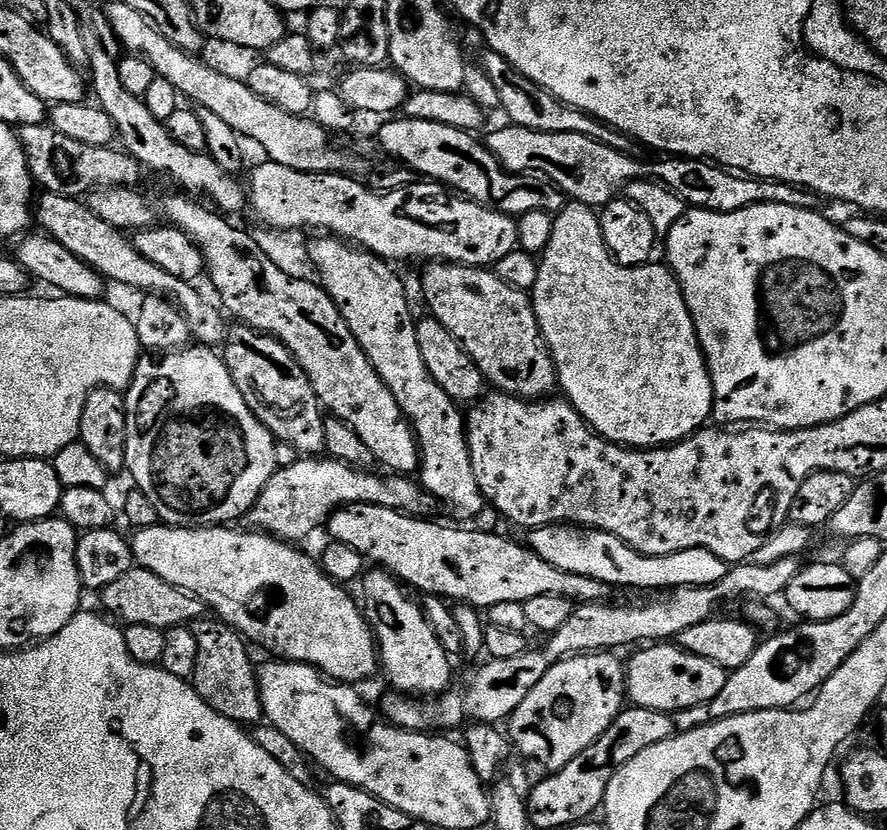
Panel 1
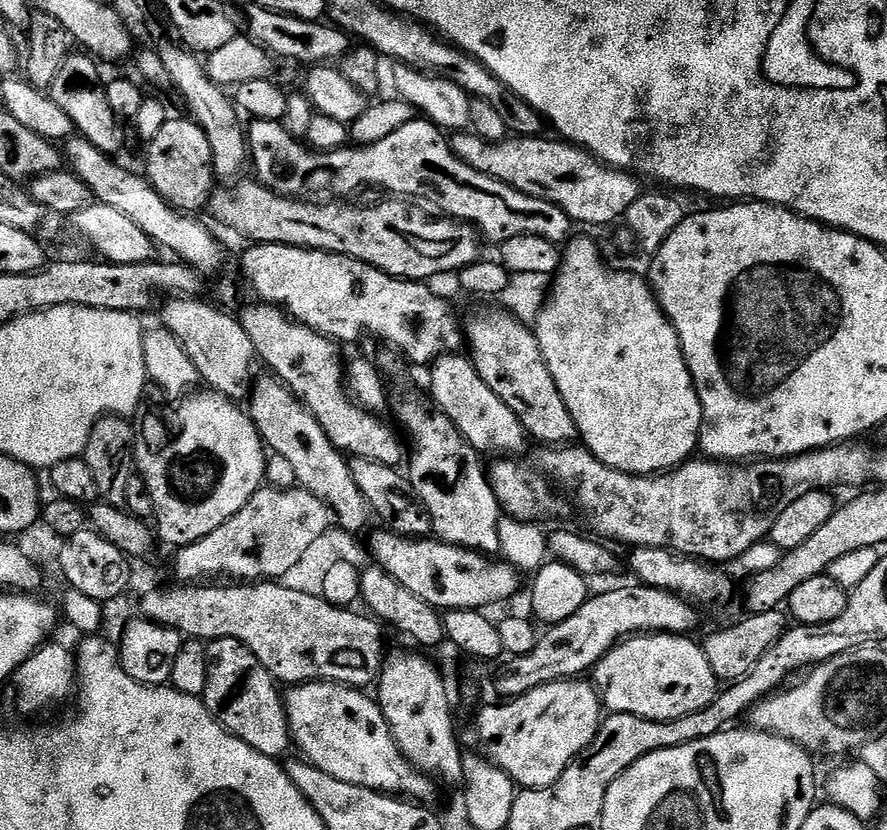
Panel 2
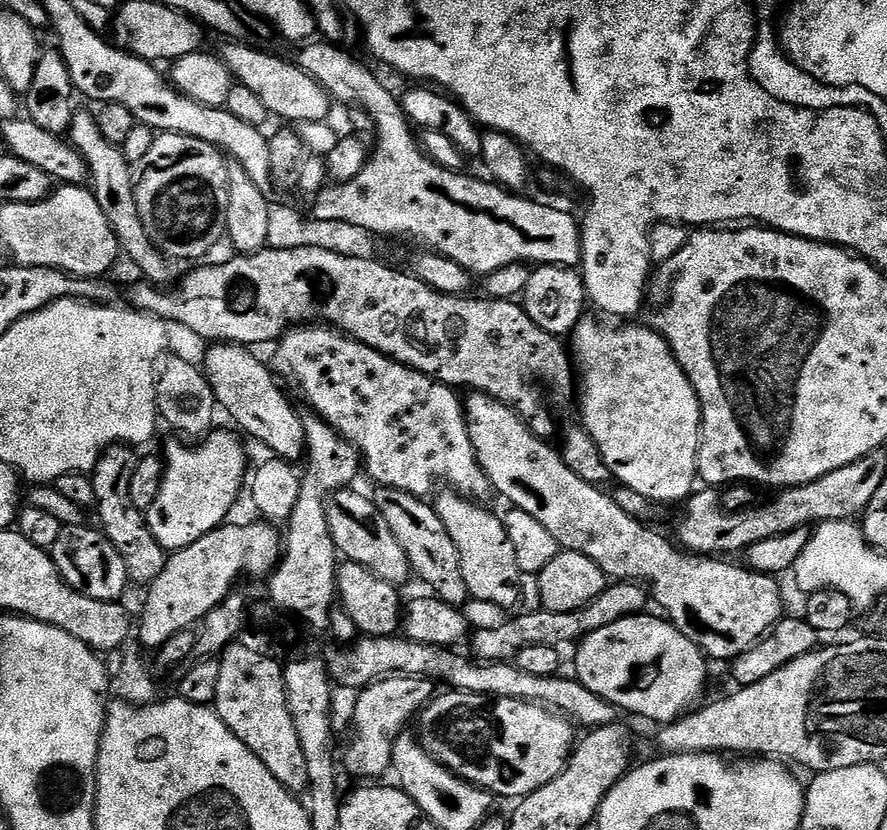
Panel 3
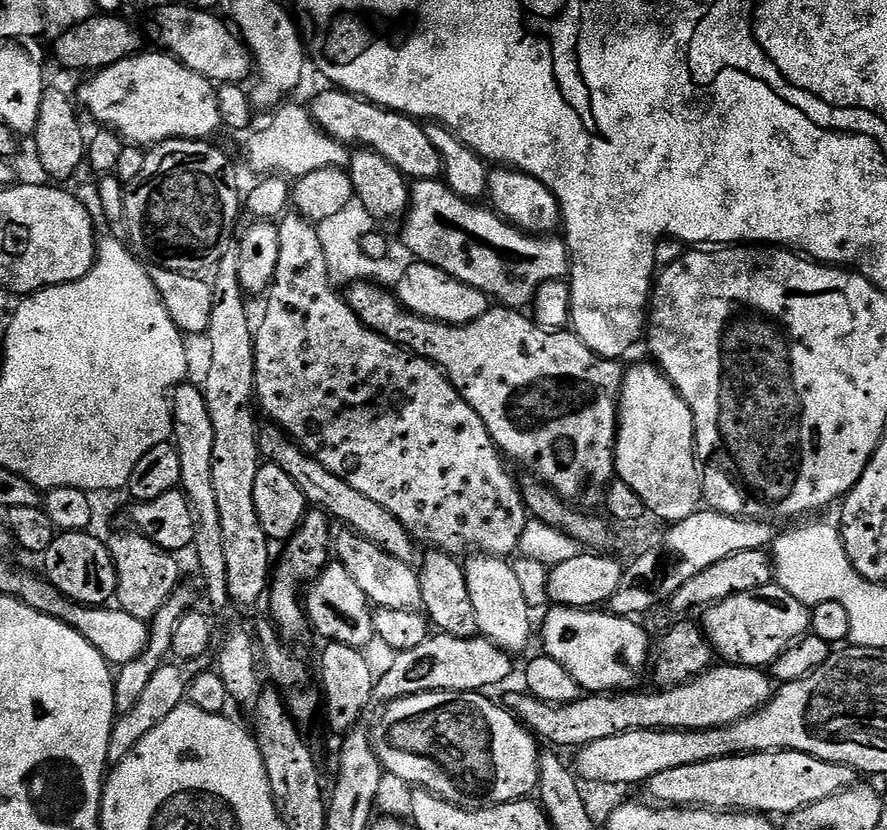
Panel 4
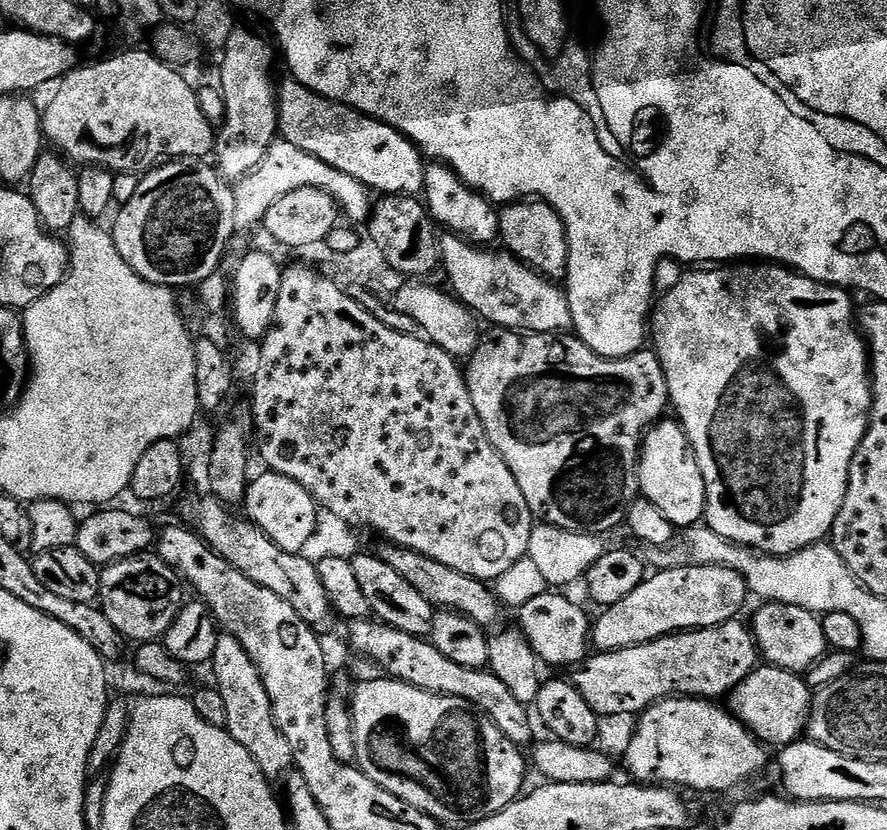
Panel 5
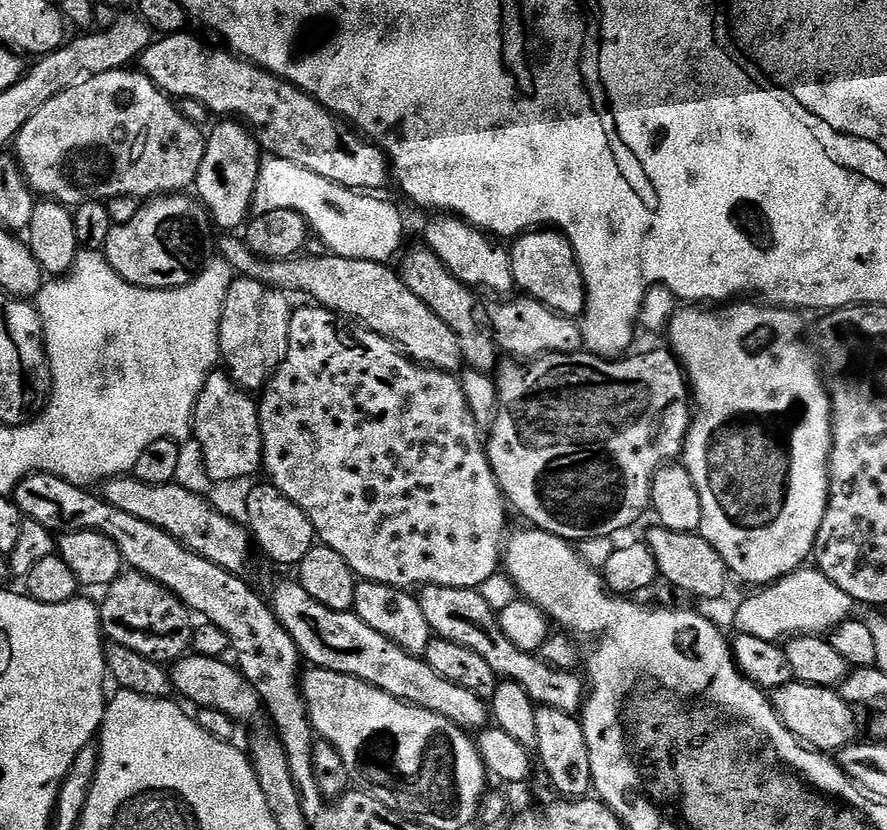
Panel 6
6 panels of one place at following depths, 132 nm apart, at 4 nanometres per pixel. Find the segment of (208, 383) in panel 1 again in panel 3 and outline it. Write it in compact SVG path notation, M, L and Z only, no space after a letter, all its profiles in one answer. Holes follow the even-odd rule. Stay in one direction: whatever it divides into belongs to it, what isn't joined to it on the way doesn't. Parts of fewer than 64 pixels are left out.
M213 430L199 442L193 443L196 444L193 448L188 445L191 443L180 442L184 444L168 444L162 451L162 490L158 490L154 506L146 509L146 519L152 537L165 550L190 546L231 517L228 515L240 491L243 488L245 491L246 473L249 471L248 456L244 453L245 441L235 431L232 432Z

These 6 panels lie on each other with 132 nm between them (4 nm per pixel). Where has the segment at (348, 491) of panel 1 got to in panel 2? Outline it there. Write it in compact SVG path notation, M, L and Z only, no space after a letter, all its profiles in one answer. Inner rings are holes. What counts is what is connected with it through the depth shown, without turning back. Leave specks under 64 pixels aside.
M262 486L252 495L250 502L246 502L246 506L242 506L242 510L234 514L234 518L222 522L218 530L206 534L206 538L198 542L183 545L177 551L180 553L177 554L172 568L180 579L177 581L184 586L199 585L203 581L200 580L203 576L228 576L224 578L231 578L236 582L276 582L279 581L280 576L286 574L286 570L297 565L302 554L314 542L329 535L328 527L333 527L333 524L331 508L322 503L312 492L299 486L289 489Z

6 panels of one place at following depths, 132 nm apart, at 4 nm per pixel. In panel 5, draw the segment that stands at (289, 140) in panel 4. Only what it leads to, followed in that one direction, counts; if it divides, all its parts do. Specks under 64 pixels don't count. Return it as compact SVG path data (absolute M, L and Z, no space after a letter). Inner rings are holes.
M277 138L272 141L270 150L264 155L264 161L257 166L255 172L239 181L236 192L237 225L259 225L263 221L266 210L270 210L270 206L274 206L278 198L290 194L290 190L298 190L306 186L314 186L331 192L345 217L349 216L352 220L362 220L362 222L369 219L370 200L368 202L368 196L370 197L370 192L362 182L350 178L341 171L334 170L333 167L326 166L326 162L307 154L289 140Z

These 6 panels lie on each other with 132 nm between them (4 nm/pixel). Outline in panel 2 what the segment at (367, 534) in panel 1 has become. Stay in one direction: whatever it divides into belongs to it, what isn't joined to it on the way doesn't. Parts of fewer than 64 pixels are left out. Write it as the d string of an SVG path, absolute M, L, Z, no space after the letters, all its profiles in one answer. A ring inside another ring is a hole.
M381 530L372 536L370 556L385 568L406 590L418 594L437 610L454 608L487 609L487 604L500 604L520 588L521 573L500 558L493 558L473 548L460 548L439 538L413 538Z

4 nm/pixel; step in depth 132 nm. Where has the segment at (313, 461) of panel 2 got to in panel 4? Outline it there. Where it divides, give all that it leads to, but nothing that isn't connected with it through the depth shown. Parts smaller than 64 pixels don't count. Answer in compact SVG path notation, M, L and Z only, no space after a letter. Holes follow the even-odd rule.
M344 530L335 537L334 556L339 564L350 570L354 582L362 586L362 594L372 601L376 608L386 610L408 610L415 612L422 605L422 590L417 569L411 564L400 562L390 554L374 546L366 538L356 535L351 530Z

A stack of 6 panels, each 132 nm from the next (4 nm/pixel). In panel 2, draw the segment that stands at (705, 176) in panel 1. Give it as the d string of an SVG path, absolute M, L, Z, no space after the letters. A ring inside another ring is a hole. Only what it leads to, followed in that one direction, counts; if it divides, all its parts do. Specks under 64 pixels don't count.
M456 130L451 133L450 143L454 154L466 166L474 166L478 174L486 174L522 194L537 196L558 206L577 225L593 224L600 228L614 223L619 216L620 219L627 217L630 206L642 195L639 175L605 164L571 142L544 139L522 136L497 142L468 130Z

